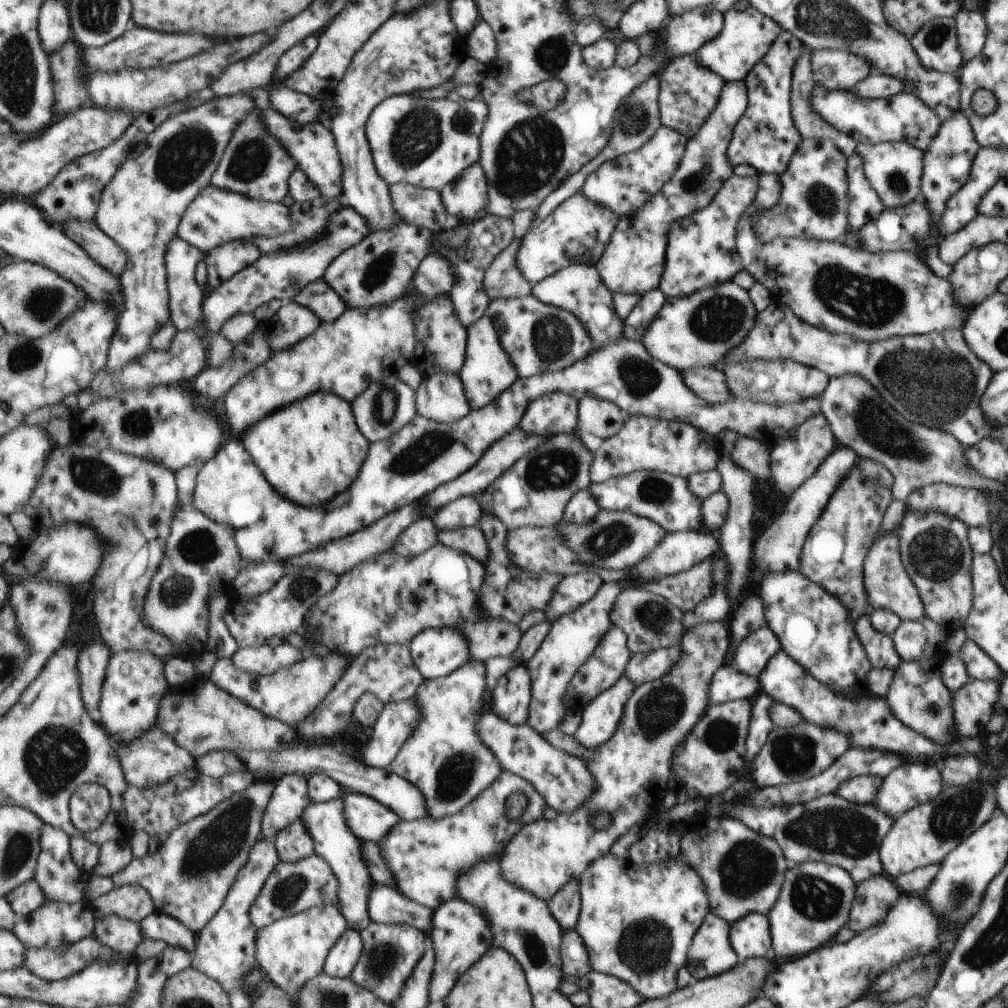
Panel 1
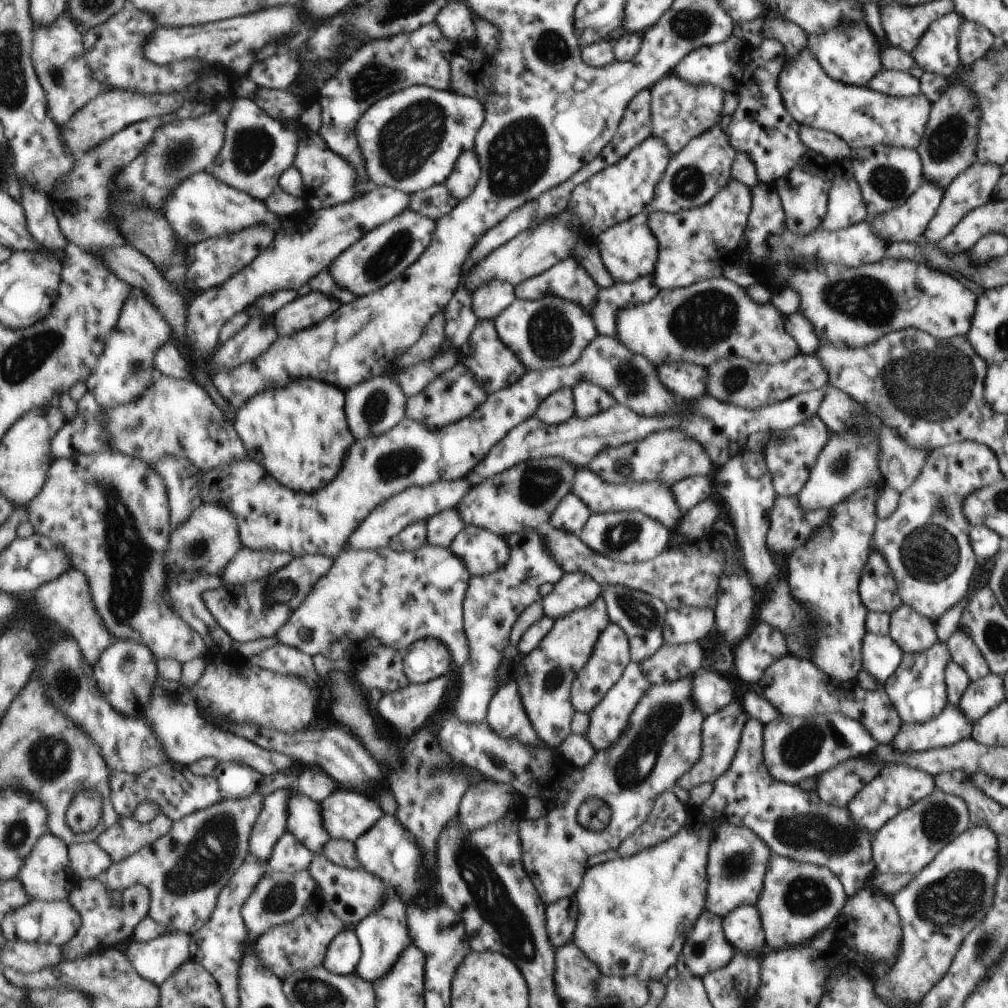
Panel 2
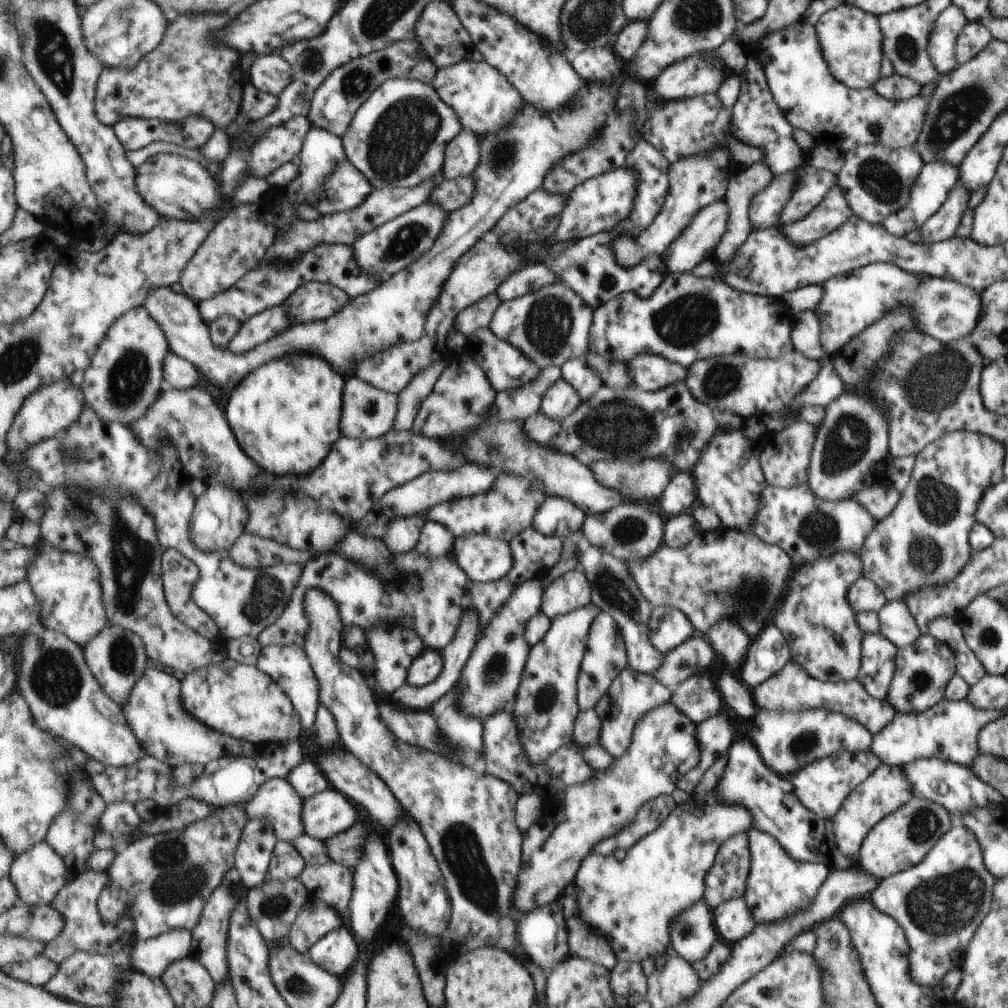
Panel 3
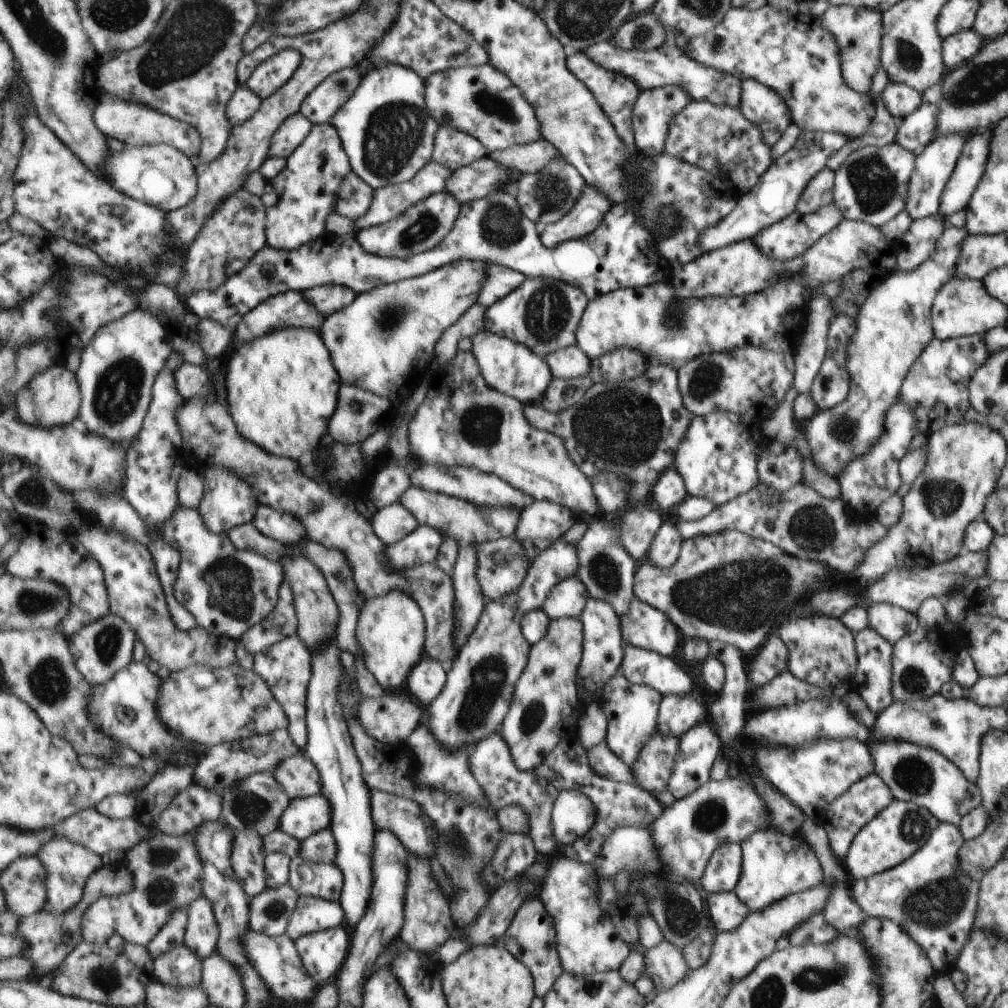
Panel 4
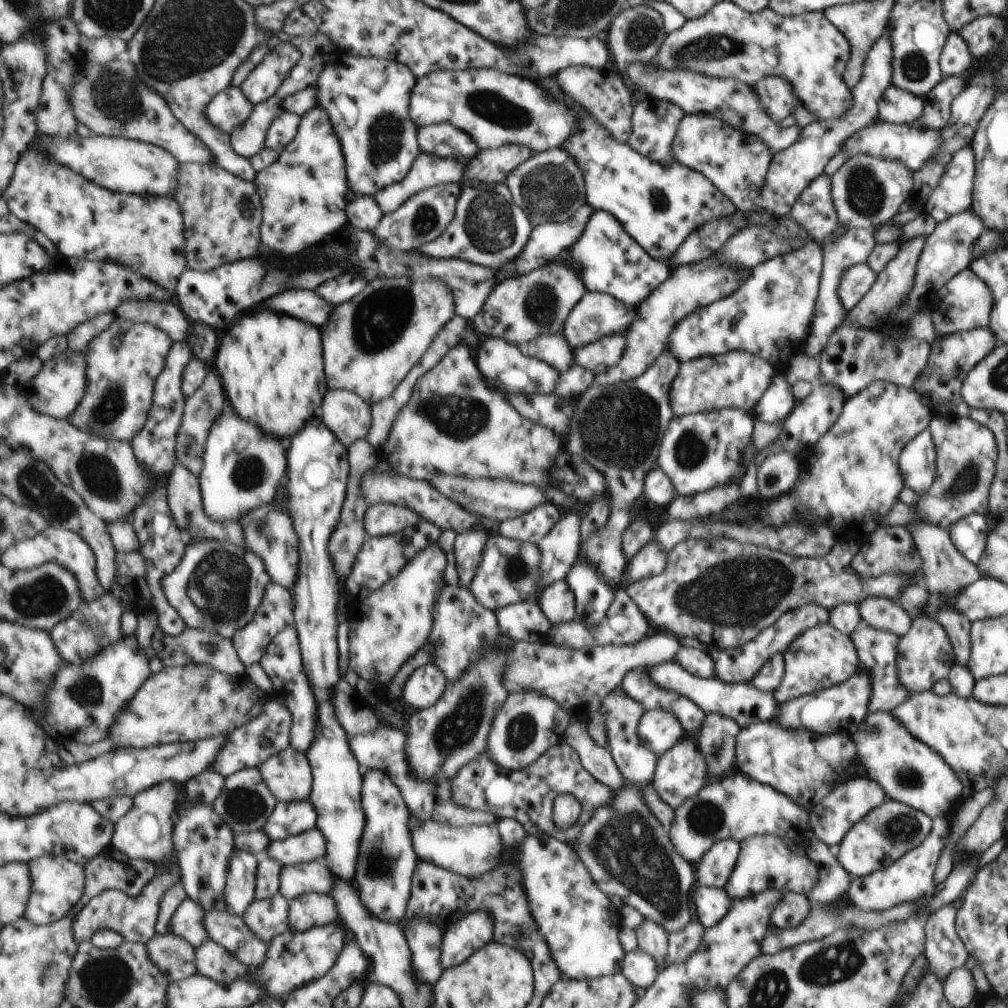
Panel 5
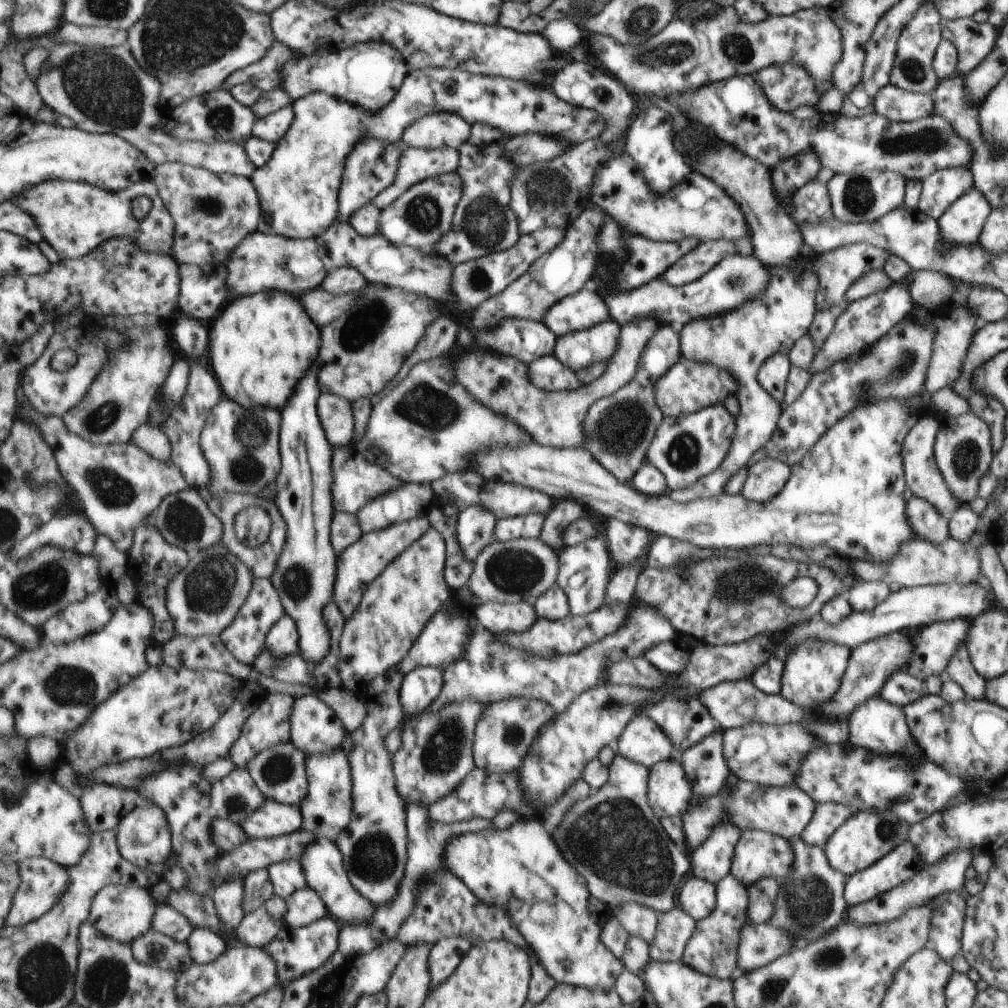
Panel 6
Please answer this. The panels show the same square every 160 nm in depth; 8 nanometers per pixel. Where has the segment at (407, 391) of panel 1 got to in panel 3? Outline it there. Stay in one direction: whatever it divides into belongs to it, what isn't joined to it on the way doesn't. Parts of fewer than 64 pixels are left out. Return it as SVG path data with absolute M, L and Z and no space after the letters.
M357 376L349 377L345 381L341 422L343 436L367 440L379 438L391 432L400 409L399 395L381 390Z

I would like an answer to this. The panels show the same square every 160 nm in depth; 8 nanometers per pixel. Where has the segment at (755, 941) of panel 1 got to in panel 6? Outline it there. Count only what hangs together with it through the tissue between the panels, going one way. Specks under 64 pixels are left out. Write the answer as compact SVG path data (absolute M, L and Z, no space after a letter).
M689 876L679 893L679 908L695 921L709 917L716 904L714 883Z

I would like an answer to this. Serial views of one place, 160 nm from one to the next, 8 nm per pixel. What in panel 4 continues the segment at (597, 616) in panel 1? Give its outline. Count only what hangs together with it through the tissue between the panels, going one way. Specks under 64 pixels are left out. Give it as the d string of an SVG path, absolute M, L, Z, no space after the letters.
M577 618L552 620L547 636L532 645L530 661L514 690L514 700L501 726L512 755L522 771L540 771L546 758L559 745L561 732L576 728L579 705L575 677L582 655L582 624Z

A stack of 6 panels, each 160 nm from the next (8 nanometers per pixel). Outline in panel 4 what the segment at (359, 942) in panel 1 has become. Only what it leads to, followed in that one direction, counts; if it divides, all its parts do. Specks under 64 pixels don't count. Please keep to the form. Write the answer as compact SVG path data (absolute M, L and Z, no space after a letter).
M343 925L310 934L296 942L296 946L299 954L302 956L303 964L306 966L307 972L320 986L333 982L335 976L337 976L338 972L342 969L347 954L349 954L349 944L351 944L351 940L349 940L349 934L347 934L347 930L343 928Z

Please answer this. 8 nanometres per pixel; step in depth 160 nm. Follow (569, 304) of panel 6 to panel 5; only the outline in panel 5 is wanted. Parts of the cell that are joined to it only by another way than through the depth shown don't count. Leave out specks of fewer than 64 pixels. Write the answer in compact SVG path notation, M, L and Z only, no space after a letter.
M586 291L577 306L571 310L561 334L566 338L571 348L589 345L603 337L614 334L623 334L631 326L635 318L635 308L627 306L613 295L605 293L592 293Z

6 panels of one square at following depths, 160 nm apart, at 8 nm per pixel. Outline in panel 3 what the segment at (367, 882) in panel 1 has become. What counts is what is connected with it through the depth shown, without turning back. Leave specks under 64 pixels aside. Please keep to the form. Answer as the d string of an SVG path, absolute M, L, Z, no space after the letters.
M287 779L268 780L258 793L245 805L248 820L261 819L269 822L278 840L295 841L306 834L303 820L304 798Z

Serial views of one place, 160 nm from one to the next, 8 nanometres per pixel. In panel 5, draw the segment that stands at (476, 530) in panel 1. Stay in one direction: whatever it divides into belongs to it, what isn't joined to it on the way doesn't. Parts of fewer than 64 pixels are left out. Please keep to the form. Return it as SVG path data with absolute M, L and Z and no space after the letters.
M497 532L488 538L481 564L469 589L483 606L497 612L543 590L540 586L541 561L542 550L535 543L510 539Z

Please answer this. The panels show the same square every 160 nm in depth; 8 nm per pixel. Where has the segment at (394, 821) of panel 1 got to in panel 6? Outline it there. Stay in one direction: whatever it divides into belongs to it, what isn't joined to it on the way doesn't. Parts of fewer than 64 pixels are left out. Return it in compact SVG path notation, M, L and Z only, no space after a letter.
M267 800L265 806L241 826L251 839L270 839L297 833L304 828L304 816L300 805Z

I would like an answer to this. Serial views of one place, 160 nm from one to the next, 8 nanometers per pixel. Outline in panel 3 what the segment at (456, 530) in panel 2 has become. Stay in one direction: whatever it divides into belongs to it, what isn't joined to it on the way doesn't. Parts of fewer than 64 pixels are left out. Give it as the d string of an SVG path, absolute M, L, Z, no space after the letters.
M427 520L415 551L428 557L443 557L455 551L456 536L443 523Z

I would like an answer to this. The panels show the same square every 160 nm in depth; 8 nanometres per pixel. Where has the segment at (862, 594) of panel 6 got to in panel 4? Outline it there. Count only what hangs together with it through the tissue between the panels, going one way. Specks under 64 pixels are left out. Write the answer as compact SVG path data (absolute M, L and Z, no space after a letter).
M871 603L865 609L868 627L889 644L893 645L919 627L916 615L891 603Z

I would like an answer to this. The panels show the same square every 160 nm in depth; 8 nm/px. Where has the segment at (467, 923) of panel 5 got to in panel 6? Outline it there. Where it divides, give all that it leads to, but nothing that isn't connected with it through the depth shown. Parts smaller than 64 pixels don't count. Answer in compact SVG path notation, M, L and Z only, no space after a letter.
M463 937L444 938L433 945L429 959L432 990L443 984L456 971L472 946L472 942Z

